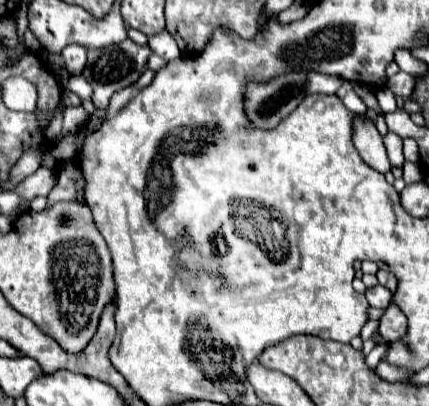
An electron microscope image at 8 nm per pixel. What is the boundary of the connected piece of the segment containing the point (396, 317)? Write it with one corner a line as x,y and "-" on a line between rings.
393,303
389,305
389,309
385,311
385,315
381,317
381,325
379,325
379,333
387,343
393,343
397,339
401,339
407,331
407,319
405,315
399,311
399,307
395,307

